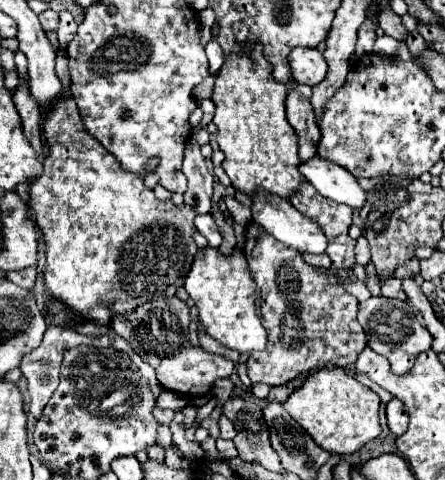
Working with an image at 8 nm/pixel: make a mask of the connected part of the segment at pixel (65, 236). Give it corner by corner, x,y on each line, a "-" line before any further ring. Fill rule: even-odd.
73,98
67,100
59,100
51,106
49,116
45,118
45,128
43,128
43,138
49,146
49,154
45,156
43,164
45,164
45,172
33,180
31,184
31,202
29,208
35,214
35,224
43,236
45,242
45,268
43,268
43,280
45,280
45,294
51,296
53,300
65,304
69,310
77,312
79,316
83,316
87,322
97,324
97,326
109,326
111,324
111,316
113,314
129,314
135,312
137,306
141,306
143,302
155,300
159,298
173,298
175,290
179,286
183,286
191,264
197,256
197,244
193,240
193,218
195,212
193,208
189,208
189,204
183,206
175,206
171,200
157,200
153,196
153,190
143,186
143,180
139,176
133,176
131,172
125,172
121,168
121,164
117,164
117,160
113,160
113,156
109,156
109,152
105,152
105,148
101,148
101,144
97,144
97,140
93,136
89,136
89,132
85,130
85,126
81,124
81,116
77,112
77,106
73,104

